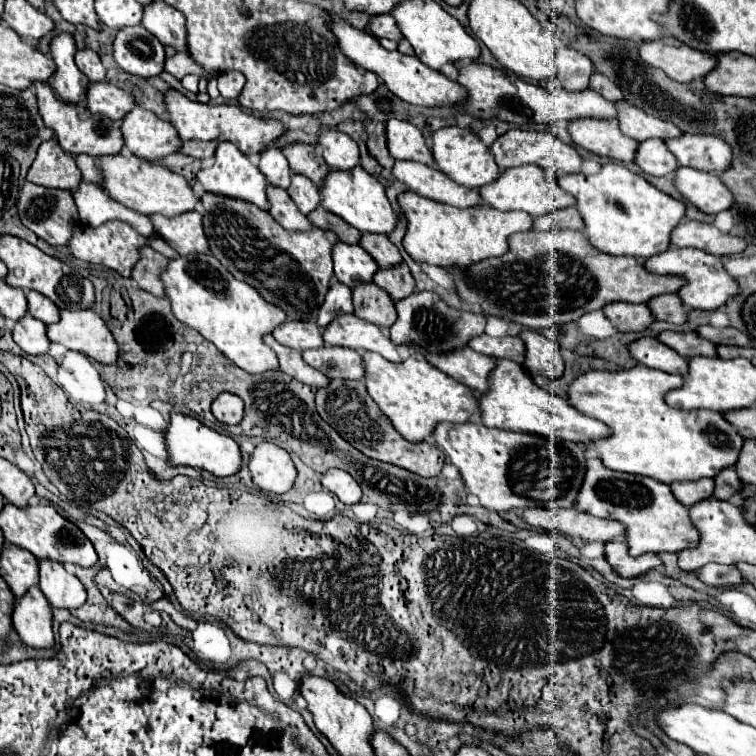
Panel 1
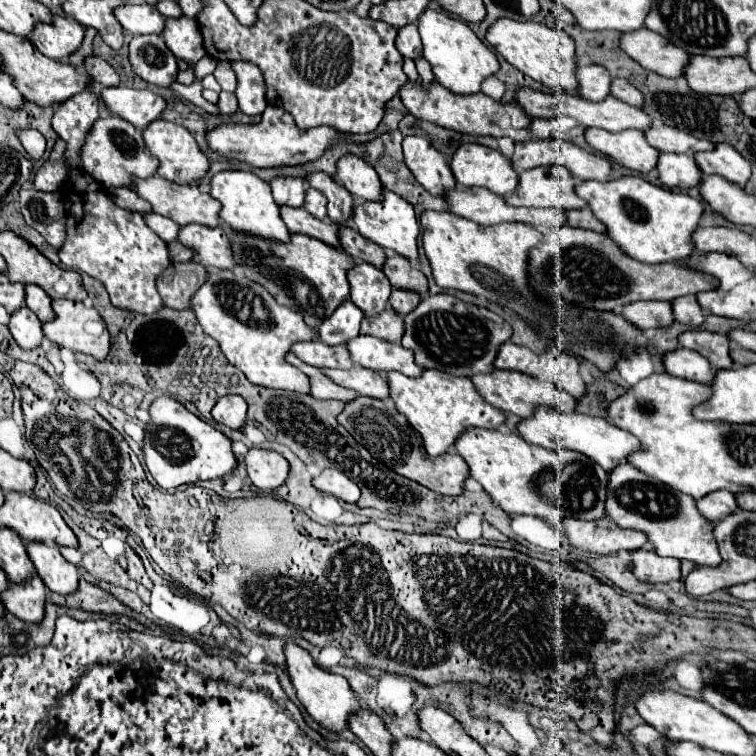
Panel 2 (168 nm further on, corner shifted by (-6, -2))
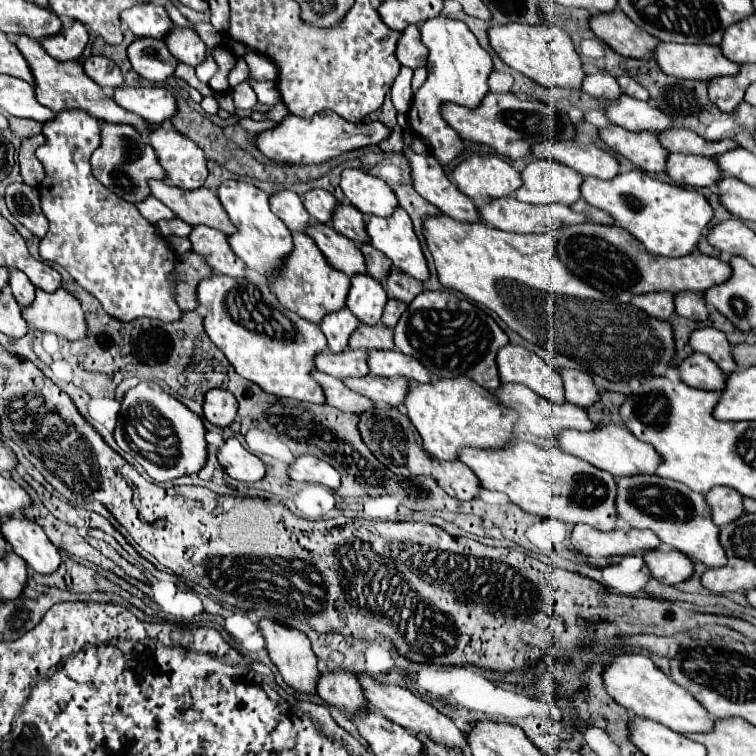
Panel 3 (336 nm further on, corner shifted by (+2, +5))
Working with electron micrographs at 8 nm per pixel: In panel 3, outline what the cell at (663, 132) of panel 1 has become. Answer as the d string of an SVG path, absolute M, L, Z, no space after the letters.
M673 128L665 134L659 134L661 144L665 144L665 148L669 152L681 152L681 154L699 154L699 156L719 156L723 152L735 150L739 148L739 144L735 140L719 140L719 142L709 142L703 136L689 132L685 128Z

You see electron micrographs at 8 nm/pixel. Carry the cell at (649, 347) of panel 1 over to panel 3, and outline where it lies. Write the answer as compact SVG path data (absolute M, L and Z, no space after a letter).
M693 352L681 366L679 366L681 380L689 386L701 388L701 390L713 390L713 392L723 392L727 384L725 372L713 364L705 354Z

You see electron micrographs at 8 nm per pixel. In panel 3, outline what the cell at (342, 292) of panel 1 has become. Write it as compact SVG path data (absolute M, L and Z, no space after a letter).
M349 308L327 314L321 322L321 332L325 334L325 338L329 342L329 350L343 352L347 348L349 336L355 332L357 326L359 326L359 322L357 322L357 318L353 318L353 314L349 314Z

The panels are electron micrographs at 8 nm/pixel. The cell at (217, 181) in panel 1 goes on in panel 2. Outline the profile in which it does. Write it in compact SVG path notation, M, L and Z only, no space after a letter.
M219 171L211 179L211 195L221 203L221 219L227 227L263 235L275 241L289 241L289 231L279 215L279 207L275 205L275 199L271 195L269 183L265 183L261 177L257 177L251 171Z

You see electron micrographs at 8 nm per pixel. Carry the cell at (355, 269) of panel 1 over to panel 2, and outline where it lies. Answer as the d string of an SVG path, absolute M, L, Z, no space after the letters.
M359 263L355 265L353 269L347 271L347 281L349 281L349 297L351 301L365 313L365 315L375 315L379 313L381 309L387 307L387 301L389 301L389 295L391 295L391 283L387 281L385 273L381 269L375 269L371 263Z

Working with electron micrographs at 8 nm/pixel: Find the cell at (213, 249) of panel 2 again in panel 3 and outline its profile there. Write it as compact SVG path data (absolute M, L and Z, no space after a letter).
M195 226L189 240L193 244L193 250L207 260L215 274L245 278L245 264L235 258L225 234L209 226Z

